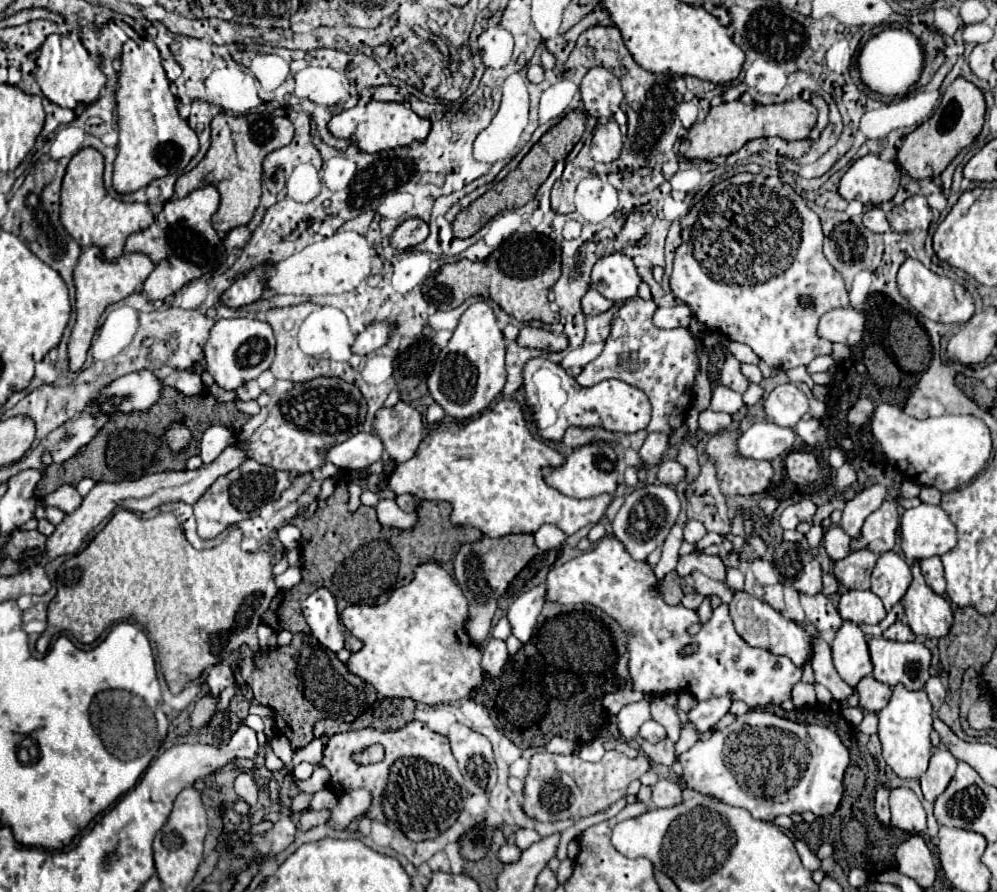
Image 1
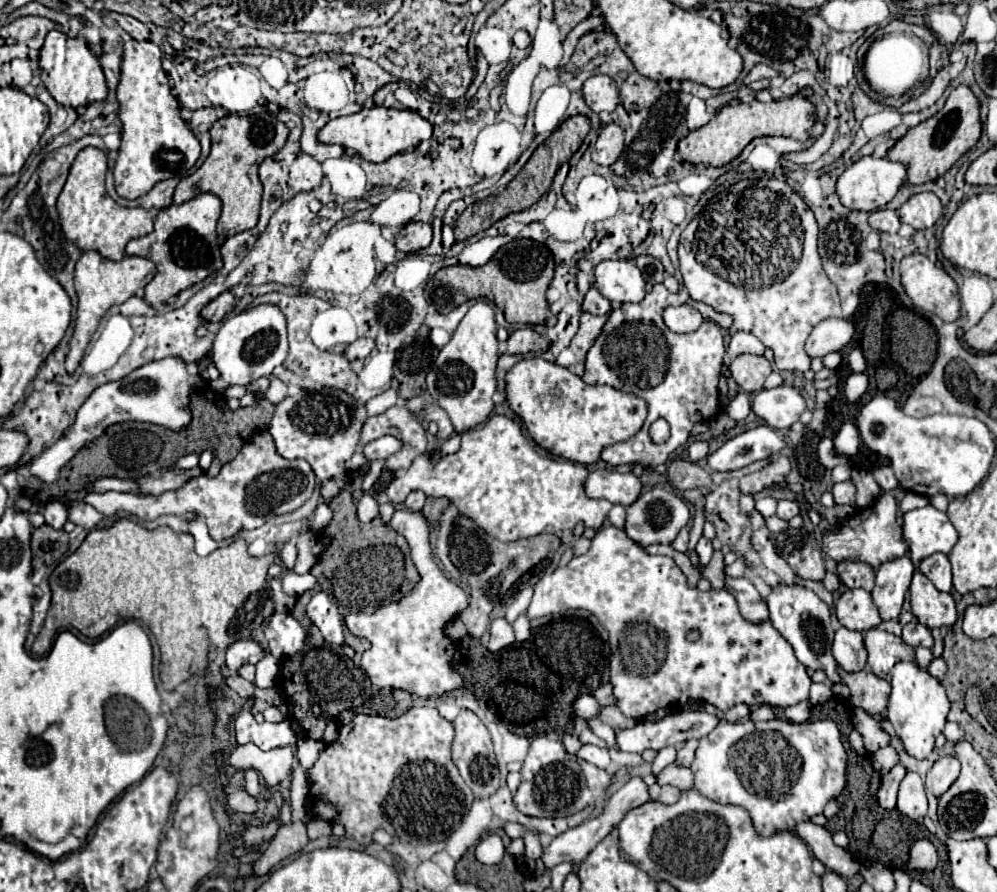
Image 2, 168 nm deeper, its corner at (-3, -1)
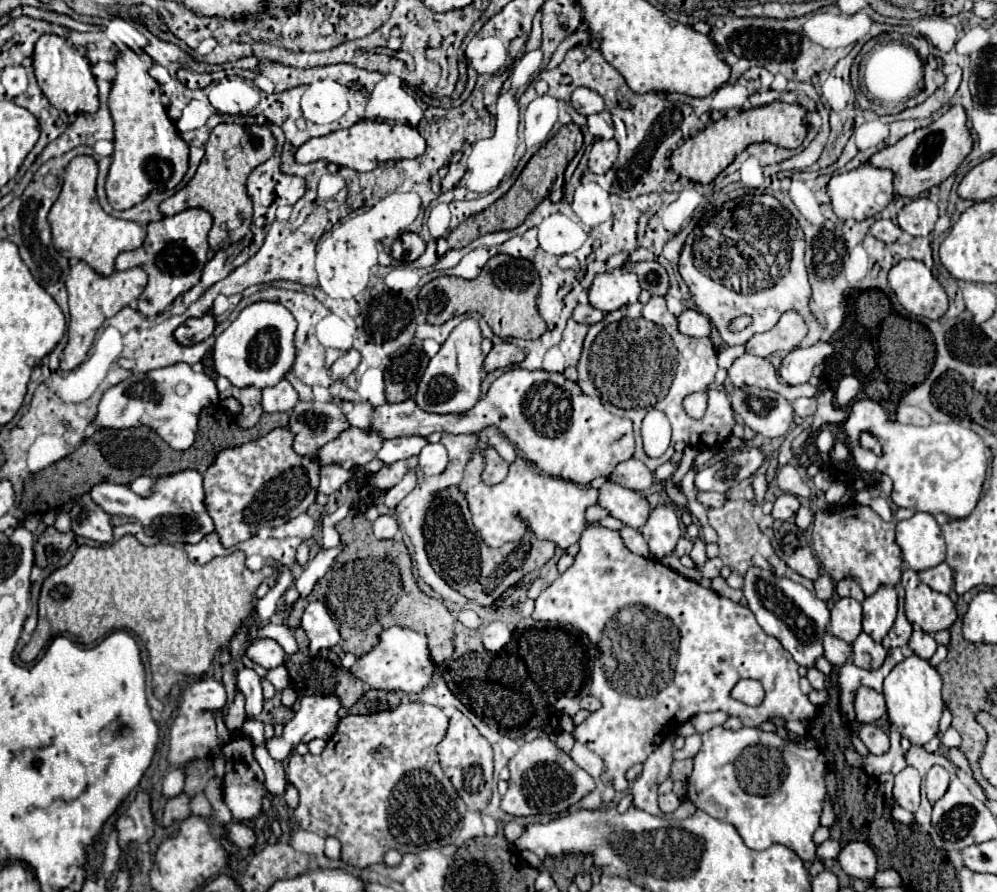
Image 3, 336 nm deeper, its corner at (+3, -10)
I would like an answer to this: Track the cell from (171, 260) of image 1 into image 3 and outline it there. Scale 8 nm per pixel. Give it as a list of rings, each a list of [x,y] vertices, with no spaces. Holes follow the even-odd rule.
[[[192,208],[184,210],[176,216],[162,218],[158,222],[148,224],[148,236],[144,244],[136,250],[122,252],[115,261],[115,270],[142,268],[148,274],[148,284],[138,298],[138,312],[146,318],[154,318],[162,314],[180,294],[196,286],[200,282],[202,268],[208,260],[208,230],[212,228],[212,216],[206,210]]]

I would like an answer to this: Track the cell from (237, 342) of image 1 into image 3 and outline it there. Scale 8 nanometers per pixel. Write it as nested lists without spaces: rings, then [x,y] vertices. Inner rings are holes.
[[[254,302],[246,306],[238,318],[216,338],[214,344],[214,368],[220,376],[226,376],[234,386],[254,386],[264,390],[276,386],[292,368],[296,360],[296,320],[288,308],[278,302]]]

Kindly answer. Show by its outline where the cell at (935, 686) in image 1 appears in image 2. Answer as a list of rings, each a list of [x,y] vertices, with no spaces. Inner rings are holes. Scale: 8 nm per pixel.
[[[940,657],[940,659],[932,659],[932,663],[930,663],[930,667],[928,667],[928,673],[930,673],[934,679],[942,681],[944,675],[946,675],[946,663],[944,663],[944,659],[942,659],[942,657]]]

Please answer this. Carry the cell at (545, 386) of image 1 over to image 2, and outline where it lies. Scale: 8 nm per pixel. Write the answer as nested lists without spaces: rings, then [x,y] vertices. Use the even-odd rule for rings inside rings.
[[[542,357],[522,359],[510,369],[506,379],[506,399],[512,411],[522,417],[530,437],[552,455],[582,465],[596,463],[606,445],[636,435],[648,413],[644,399],[608,385],[590,387],[566,367],[544,361]]]

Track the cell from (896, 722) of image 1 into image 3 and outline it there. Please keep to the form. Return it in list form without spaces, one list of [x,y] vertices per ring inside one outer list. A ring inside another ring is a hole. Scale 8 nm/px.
[[[916,654],[896,664],[894,670],[884,680],[884,698],[886,698],[888,718],[900,728],[902,736],[906,736],[916,746],[924,746],[928,740],[932,740],[938,734],[938,722],[944,708],[940,690],[942,690],[940,674],[928,660]]]

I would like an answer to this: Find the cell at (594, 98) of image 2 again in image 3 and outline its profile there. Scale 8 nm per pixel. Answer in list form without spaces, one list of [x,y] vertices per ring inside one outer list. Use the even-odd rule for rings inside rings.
[[[576,88],[572,92],[570,104],[582,116],[598,114],[598,112],[604,110],[604,100],[600,98],[600,94],[596,94],[594,90],[588,90],[588,88]]]

